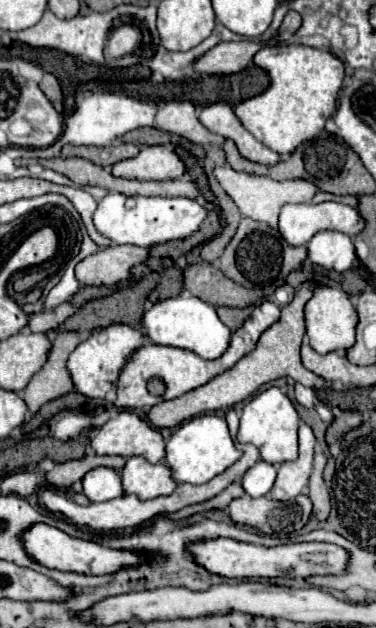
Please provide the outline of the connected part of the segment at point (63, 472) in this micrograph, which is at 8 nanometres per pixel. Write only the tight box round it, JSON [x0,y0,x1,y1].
[46,456,126,488]

